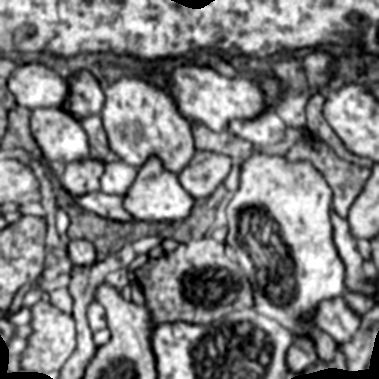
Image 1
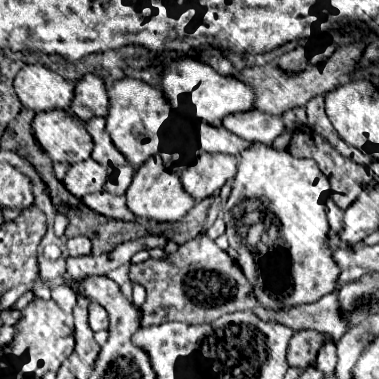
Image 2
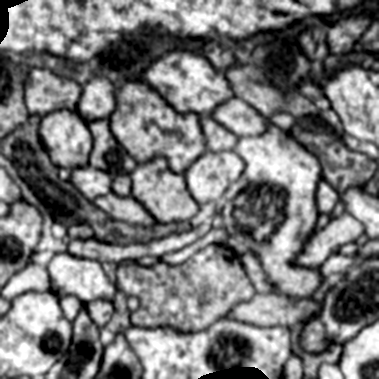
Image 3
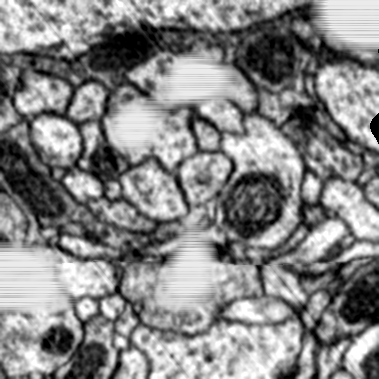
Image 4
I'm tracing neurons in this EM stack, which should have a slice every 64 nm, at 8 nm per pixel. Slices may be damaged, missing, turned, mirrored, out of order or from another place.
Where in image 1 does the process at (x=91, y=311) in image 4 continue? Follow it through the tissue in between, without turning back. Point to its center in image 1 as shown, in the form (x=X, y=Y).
(x=61, y=298)

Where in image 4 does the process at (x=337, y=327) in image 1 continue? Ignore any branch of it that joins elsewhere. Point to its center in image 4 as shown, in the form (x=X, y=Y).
(x=263, y=310)

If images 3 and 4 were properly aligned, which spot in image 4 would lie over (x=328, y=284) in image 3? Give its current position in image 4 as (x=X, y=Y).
(x=340, y=283)

